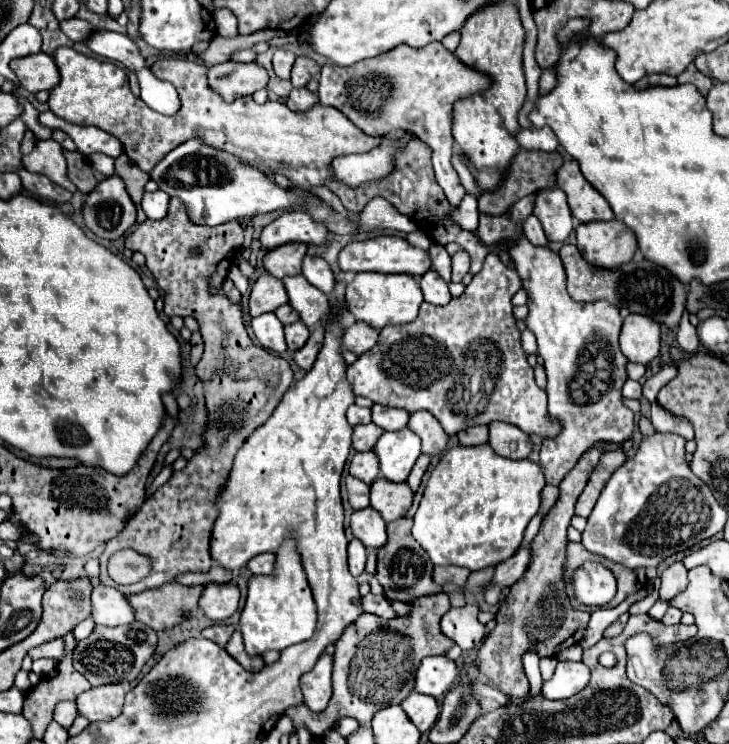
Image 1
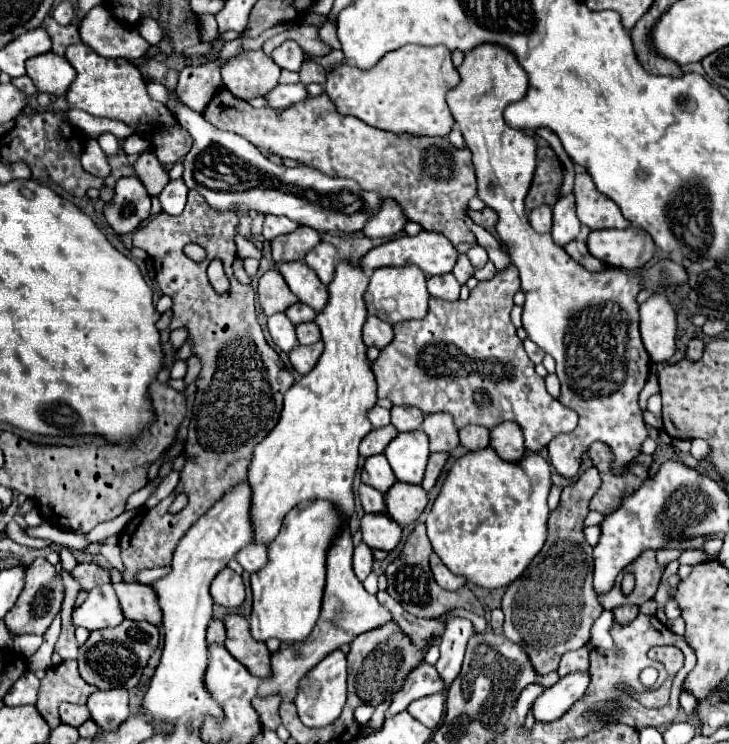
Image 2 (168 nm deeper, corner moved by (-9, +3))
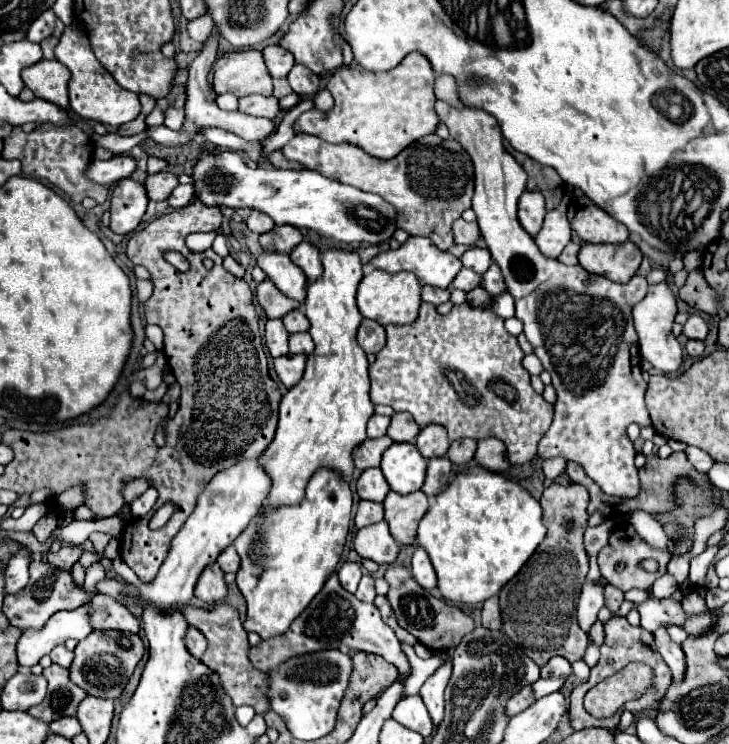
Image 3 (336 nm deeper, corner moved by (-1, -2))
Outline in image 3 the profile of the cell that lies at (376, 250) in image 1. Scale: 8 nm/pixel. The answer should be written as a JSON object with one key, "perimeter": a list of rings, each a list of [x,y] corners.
{"perimeter":[[[410,236],[398,250],[386,250],[386,252],[378,254],[370,264],[374,268],[386,270],[386,272],[402,272],[402,270],[414,272],[418,276],[420,284],[430,284],[430,286],[436,286],[436,288],[450,288],[452,280],[462,270],[460,258],[452,256],[450,252],[442,252],[442,250],[434,248],[434,244],[430,240],[418,238],[418,236],[414,236],[414,238]]]}

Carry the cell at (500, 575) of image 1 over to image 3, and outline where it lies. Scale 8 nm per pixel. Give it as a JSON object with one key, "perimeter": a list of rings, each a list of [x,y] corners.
{"perimeter":[[[446,662],[442,668],[438,668],[420,688],[420,696],[428,708],[428,714],[438,728],[444,718],[444,688],[450,680],[450,662]]]}

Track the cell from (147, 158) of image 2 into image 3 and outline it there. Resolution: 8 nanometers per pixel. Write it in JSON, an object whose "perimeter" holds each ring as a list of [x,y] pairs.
{"perimeter":[[[160,172],[160,174],[148,176],[148,180],[146,180],[144,186],[148,190],[148,198],[160,202],[160,200],[166,200],[178,184],[180,182],[178,182],[176,174],[172,174],[172,172]]]}

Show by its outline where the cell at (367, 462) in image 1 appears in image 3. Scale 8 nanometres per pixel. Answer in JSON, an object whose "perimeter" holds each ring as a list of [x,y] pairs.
{"perimeter":[[[368,468],[366,472],[362,472],[358,484],[356,484],[358,496],[362,500],[372,500],[372,502],[384,502],[386,494],[390,492],[390,486],[382,474],[380,468]]]}

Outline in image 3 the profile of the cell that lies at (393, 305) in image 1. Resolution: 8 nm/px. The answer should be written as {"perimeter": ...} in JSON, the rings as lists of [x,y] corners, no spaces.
{"perimeter":[[[372,270],[358,284],[356,304],[358,304],[364,318],[376,320],[382,326],[388,326],[388,324],[412,324],[416,320],[418,308],[422,304],[420,290],[422,290],[422,286],[420,286],[418,278],[414,274],[410,274],[410,272],[388,274],[384,270]]]}

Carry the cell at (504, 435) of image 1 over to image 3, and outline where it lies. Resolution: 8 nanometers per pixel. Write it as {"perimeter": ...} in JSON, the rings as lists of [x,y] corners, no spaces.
{"perimeter":[[[496,438],[480,440],[474,460],[490,472],[504,472],[510,466],[506,460],[506,446]]]}

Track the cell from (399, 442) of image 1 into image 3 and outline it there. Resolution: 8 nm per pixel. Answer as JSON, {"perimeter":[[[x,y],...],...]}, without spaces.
{"perimeter":[[[392,444],[382,458],[380,470],[390,488],[398,494],[410,494],[422,488],[428,460],[422,458],[414,444]]]}

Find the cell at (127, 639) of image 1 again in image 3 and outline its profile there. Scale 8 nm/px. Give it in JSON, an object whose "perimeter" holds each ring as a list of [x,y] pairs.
{"perimeter":[[[106,630],[106,632],[92,632],[84,640],[78,642],[74,650],[74,662],[70,666],[70,680],[86,690],[90,696],[98,698],[118,698],[130,680],[136,664],[144,656],[144,642],[138,634],[120,632],[120,630]]]}

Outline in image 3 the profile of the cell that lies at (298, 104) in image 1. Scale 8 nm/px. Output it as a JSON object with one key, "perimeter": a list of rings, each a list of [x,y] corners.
{"perimeter":[[[246,96],[238,100],[238,110],[250,116],[264,116],[264,118],[278,118],[280,106],[274,96]]]}

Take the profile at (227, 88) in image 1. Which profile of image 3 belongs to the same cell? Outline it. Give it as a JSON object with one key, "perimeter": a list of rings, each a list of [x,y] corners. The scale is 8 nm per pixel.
{"perimeter":[[[244,50],[220,56],[212,68],[212,88],[216,94],[230,92],[238,98],[250,94],[272,96],[272,76],[268,74],[262,52]]]}

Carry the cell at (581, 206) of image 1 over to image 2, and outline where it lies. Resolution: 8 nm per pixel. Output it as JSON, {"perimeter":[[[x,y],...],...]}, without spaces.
{"perimeter":[[[588,173],[576,175],[574,197],[576,197],[578,219],[590,229],[626,229],[630,227],[630,221],[626,221],[618,205],[614,205],[612,199],[608,199],[596,189]]]}

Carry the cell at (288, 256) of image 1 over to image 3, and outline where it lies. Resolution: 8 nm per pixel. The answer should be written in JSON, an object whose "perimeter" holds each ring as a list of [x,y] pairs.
{"perimeter":[[[276,224],[272,232],[260,234],[260,244],[264,250],[274,250],[282,254],[290,254],[302,242],[302,234],[298,228],[290,224]]]}

